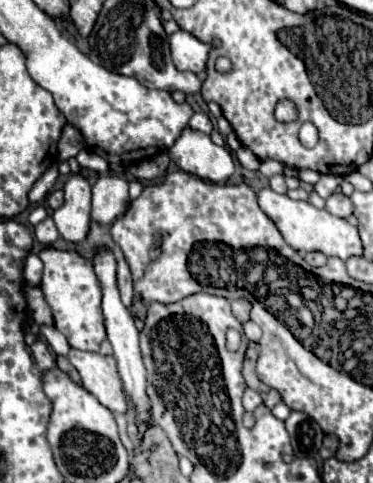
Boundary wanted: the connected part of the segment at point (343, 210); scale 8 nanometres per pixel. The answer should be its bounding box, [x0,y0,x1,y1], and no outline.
[326,193,352,219]

